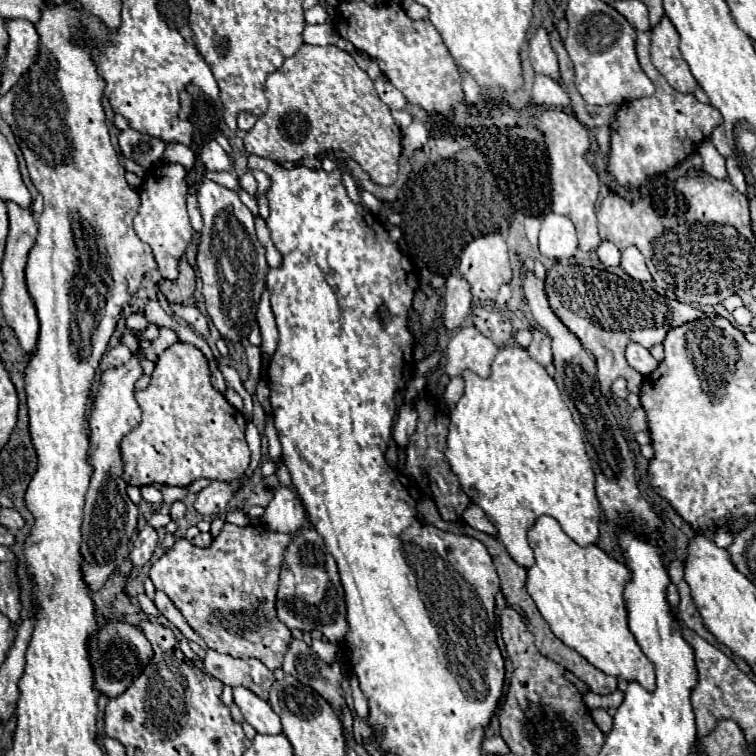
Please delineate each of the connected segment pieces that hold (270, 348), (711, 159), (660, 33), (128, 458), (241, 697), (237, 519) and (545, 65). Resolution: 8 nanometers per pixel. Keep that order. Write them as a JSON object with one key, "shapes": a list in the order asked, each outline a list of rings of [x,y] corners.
{"shapes":[[[[264,288],[264,294],[260,296],[258,302],[258,312],[256,312],[258,324],[260,324],[260,332],[262,332],[262,352],[264,358],[270,358],[276,350],[276,342],[278,342],[278,330],[276,330],[276,322],[274,322],[274,314],[270,308],[270,294],[268,288]]],[[[706,138],[704,142],[700,142],[700,146],[698,146],[698,154],[702,156],[702,160],[704,160],[704,170],[708,172],[708,174],[712,174],[714,178],[728,178],[728,174],[726,174],[726,166],[724,166],[724,156],[720,156],[718,154],[718,150],[714,148],[714,144]]],[[[664,16],[660,24],[652,30],[652,64],[674,90],[684,94],[694,94],[698,82],[694,80],[678,46],[680,46],[680,36],[672,26],[672,22]]],[[[186,342],[166,348],[156,362],[148,388],[136,392],[142,422],[120,442],[124,480],[132,486],[168,484],[188,486],[196,478],[234,480],[250,464],[244,440],[246,420],[210,384],[210,368],[204,354]]],[[[234,688],[234,702],[244,714],[244,720],[258,732],[258,734],[280,734],[282,724],[278,714],[270,708],[268,702],[256,698],[248,688]]],[[[238,508],[238,510],[232,510],[232,512],[226,514],[226,522],[232,522],[236,526],[248,526],[250,518],[248,518],[248,514],[242,508]]],[[[540,28],[534,38],[530,40],[530,62],[536,70],[536,74],[544,74],[548,78],[556,78],[556,82],[560,82],[560,70],[558,70],[558,60],[556,54],[550,46],[550,38],[548,32],[544,28]]]]}

